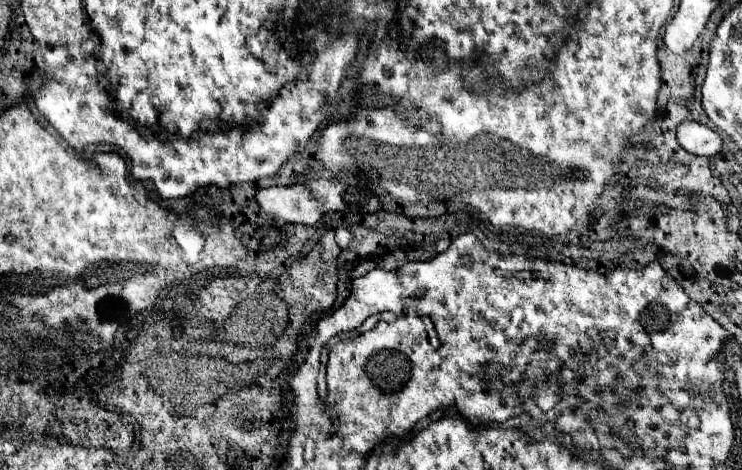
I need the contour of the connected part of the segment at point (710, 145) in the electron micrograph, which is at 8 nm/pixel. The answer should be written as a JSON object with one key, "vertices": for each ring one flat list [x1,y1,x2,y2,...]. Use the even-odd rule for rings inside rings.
{"vertices":[[681,122,677,126,677,142,695,156,715,156,721,152,723,140,715,130,699,122]]}

